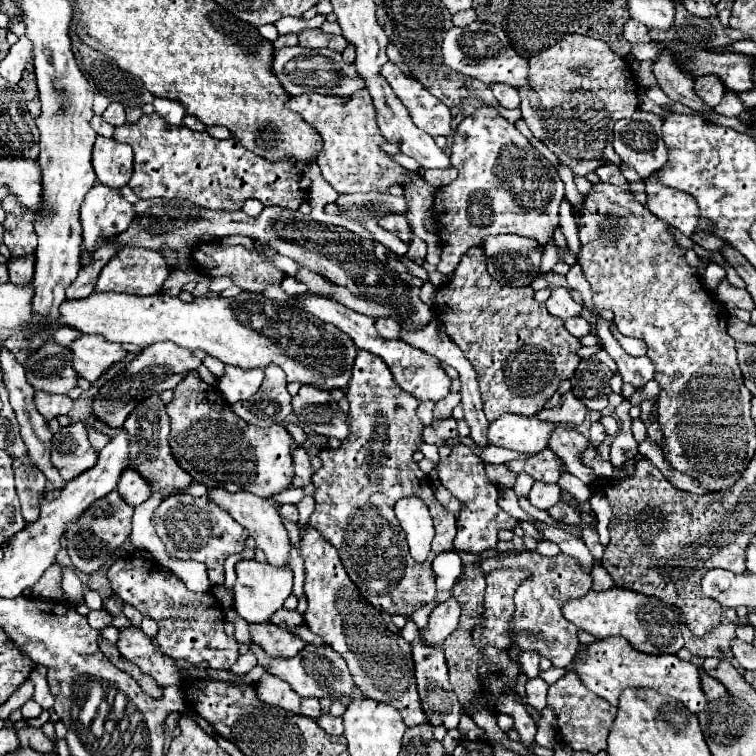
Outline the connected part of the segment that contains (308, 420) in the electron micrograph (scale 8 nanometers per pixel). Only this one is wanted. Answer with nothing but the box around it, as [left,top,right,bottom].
[292,386,350,442]

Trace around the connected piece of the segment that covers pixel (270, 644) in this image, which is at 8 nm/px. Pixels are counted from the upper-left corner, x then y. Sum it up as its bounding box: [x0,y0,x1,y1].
[250,624,306,658]

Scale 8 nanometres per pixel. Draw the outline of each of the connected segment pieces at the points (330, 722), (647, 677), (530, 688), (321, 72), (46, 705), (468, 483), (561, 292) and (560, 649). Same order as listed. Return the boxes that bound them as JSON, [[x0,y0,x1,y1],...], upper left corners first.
[[318,712,344,734],[574,636,708,712],[526,676,548,710],[274,48,366,96],[30,670,54,710],[440,444,522,554],[546,288,582,320],[480,550,592,668]]

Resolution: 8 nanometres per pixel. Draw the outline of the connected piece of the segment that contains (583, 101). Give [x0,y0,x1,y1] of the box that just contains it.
[520,34,638,176]

